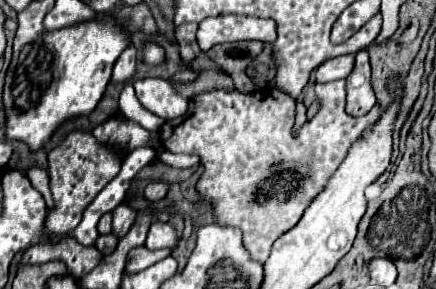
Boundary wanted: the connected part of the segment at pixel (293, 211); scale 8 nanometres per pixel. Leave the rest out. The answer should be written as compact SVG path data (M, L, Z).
M344 81L322 83L318 113L294 137L294 99L280 89L256 93L210 91L190 99L188 113L160 129L162 145L172 153L198 155L204 173L196 183L202 201L212 205L218 225L238 227L250 259L264 263L272 243L292 229L312 199L330 181L352 143L380 119L376 103L366 115L352 117L344 111Z

